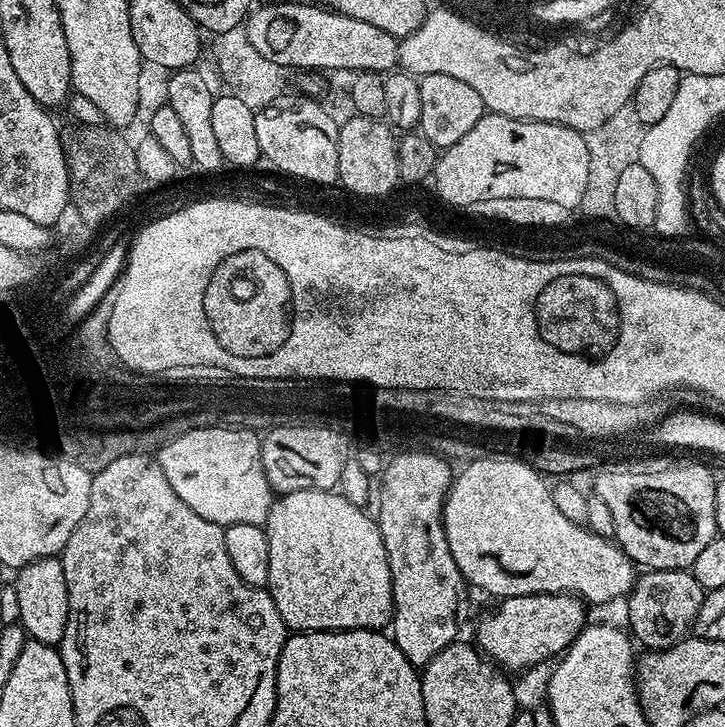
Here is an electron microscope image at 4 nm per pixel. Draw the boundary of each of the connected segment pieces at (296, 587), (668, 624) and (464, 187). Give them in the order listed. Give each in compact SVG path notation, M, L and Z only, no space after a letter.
M311 488L283 493L273 499L266 531L270 542L270 578L267 590L292 632L384 630L392 619L392 579L380 526L363 507L352 505L336 490Z
M657 568L637 575L636 584L626 597L628 624L631 635L648 650L674 646L693 631L693 624L703 606L706 589L698 586L691 570L683 568Z
M485 114L478 122L478 126L474 126L474 130L470 130L470 134L466 134L459 142L454 142L454 146L450 146L439 155L437 163L440 165L440 191L448 197L448 201L456 200L454 206L468 204L468 200L480 200L480 196L544 196L544 200L560 200L560 204L578 204L577 200L584 189L585 177L589 176L590 171L584 133L576 132L574 129L561 124L538 122L537 120L515 120L514 118L506 118L495 114Z

